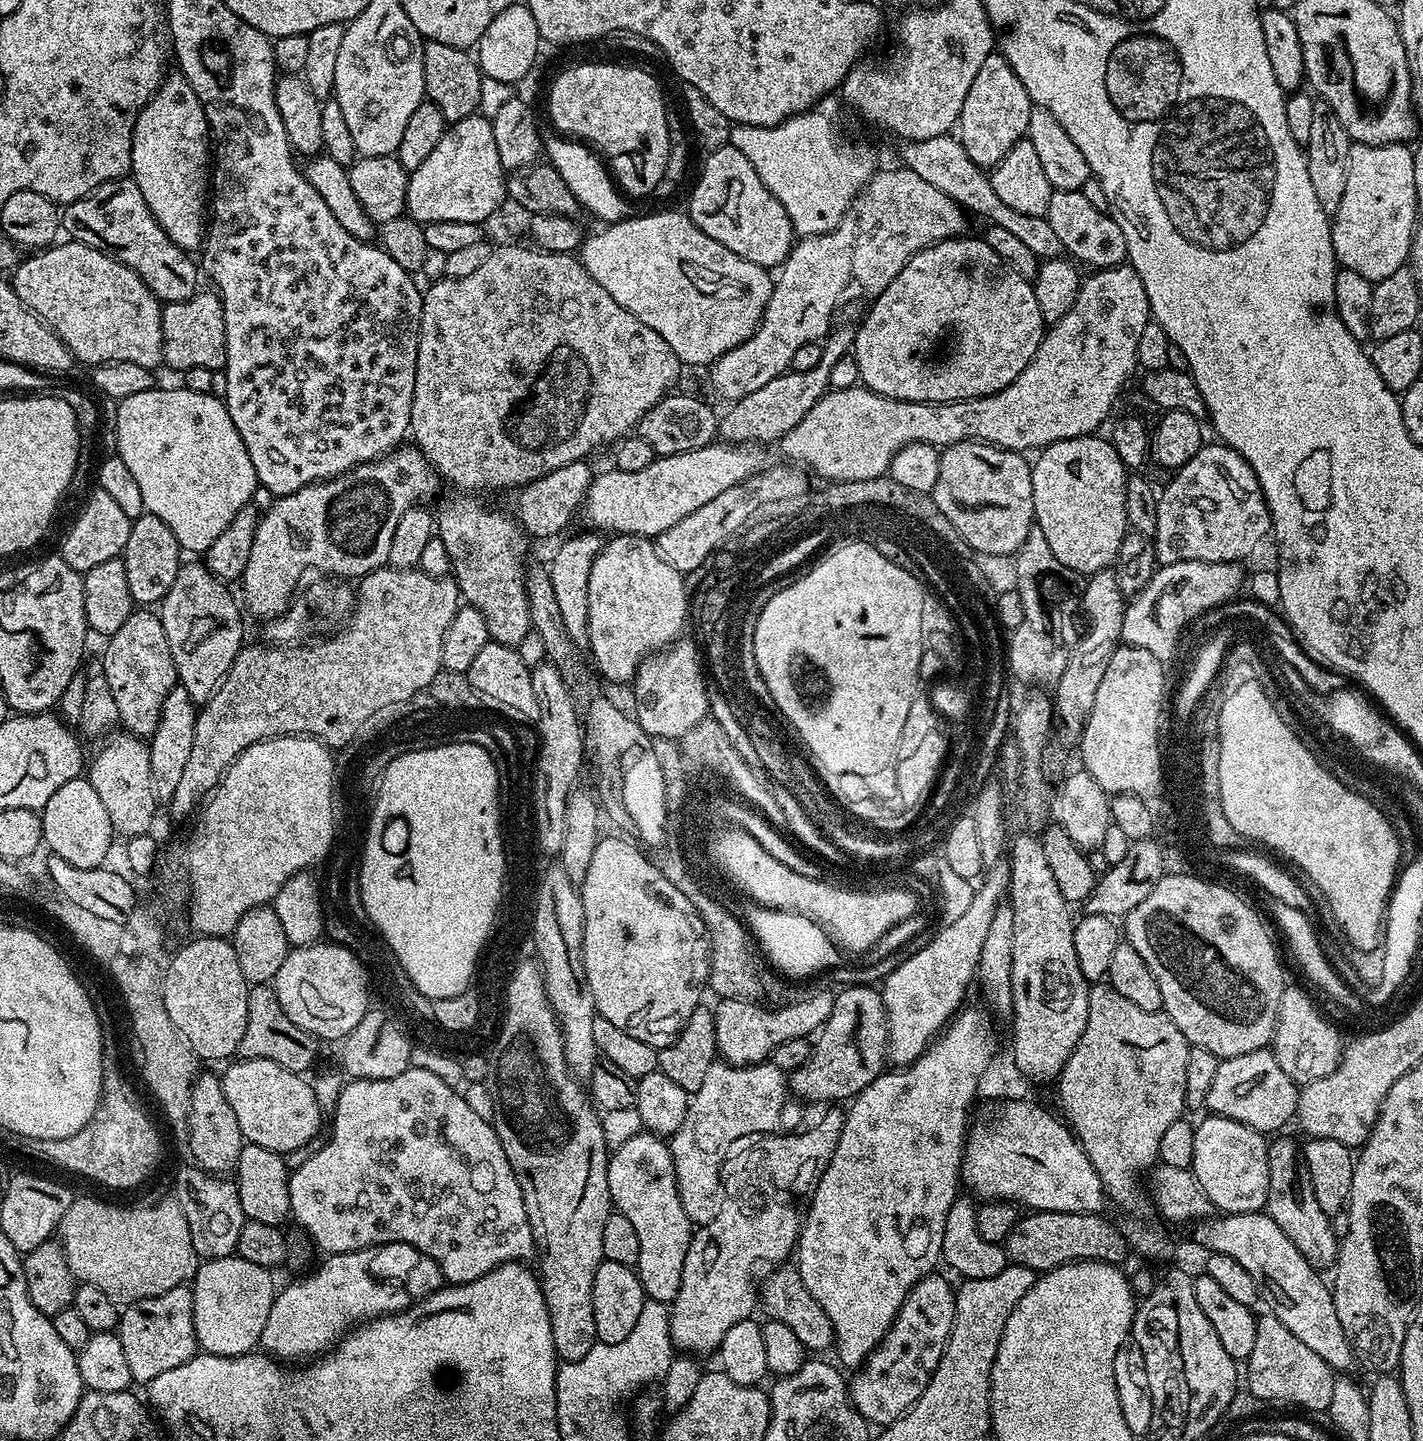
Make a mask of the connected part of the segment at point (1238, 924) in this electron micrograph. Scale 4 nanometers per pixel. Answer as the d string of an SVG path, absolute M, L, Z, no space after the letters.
M1169 879L1160 884L1160 888L1157 888L1151 898L1142 898L1142 902L1138 902L1138 906L1134 906L1134 910L1130 910L1122 920L1122 932L1126 937L1127 944L1134 946L1134 950L1138 950L1138 954L1142 954L1146 966L1150 966L1150 974L1154 974L1154 978L1158 982L1158 990L1162 990L1164 1015L1169 1016L1174 1022L1174 1026L1178 1026L1178 1030L1182 1030L1182 1034L1191 1047L1210 1050L1210 1054L1220 1057L1221 1060L1238 1058L1238 1054L1250 1054L1250 1050L1268 1048L1271 1045L1272 1033L1276 1031L1276 1019L1280 1013L1280 999L1286 987L1284 968L1280 965L1276 944L1272 941L1267 926L1260 921L1259 914L1245 900L1243 895L1231 896L1229 892L1209 887L1208 884L1202 884L1197 880Z

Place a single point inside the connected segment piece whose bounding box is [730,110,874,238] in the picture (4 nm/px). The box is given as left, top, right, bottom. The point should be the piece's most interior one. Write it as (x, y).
(803, 161)

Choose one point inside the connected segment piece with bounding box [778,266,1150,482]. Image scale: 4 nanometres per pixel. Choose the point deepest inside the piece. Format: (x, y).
(1067, 390)

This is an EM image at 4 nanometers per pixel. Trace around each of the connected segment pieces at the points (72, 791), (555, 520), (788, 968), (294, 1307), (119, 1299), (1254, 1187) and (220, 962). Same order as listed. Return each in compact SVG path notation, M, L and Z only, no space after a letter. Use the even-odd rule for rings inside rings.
M77 778L58 786L58 791L46 802L40 818L44 827L44 844L51 855L79 868L99 868L112 848L114 833L106 805L98 799L94 786L86 778Z
M575 460L534 482L525 484L515 493L514 519L529 537L537 536L540 540L548 540L556 535L559 537L559 532L578 516L584 507L584 499L594 475L593 469L588 469L586 465L584 460Z
M755 902L745 905L744 923L749 931L762 930L760 950L768 964L782 976L792 980L802 980L818 972L832 970L832 962L836 960L834 951L837 945L829 938L824 928L812 919L793 912L778 911L766 908Z
M402 1242L382 1244L374 1248L363 1248L362 1250L354 1250L353 1252L337 1252L335 1254L325 1255L323 1259L324 1261L322 1261L309 1276L304 1276L301 1280L296 1280L293 1284L286 1285L285 1288L283 1285L283 1287L277 1291L274 1306L270 1306L270 1318L266 1318L266 1330L262 1330L262 1338L260 1339L259 1347L263 1349L267 1355L281 1362L296 1360L299 1356L308 1356L304 1358L319 1357L321 1354L327 1353L329 1350L335 1348L336 1345L361 1322L377 1316L391 1316L397 1312L404 1312L412 1303L418 1300L425 1300L427 1296L434 1294L439 1288L445 1287L446 1284L438 1262L434 1262L434 1258L430 1258L430 1254L422 1254L422 1250L418 1250L414 1246L403 1244Z
M92 1196L73 1199L60 1219L58 1243L77 1281L98 1286L120 1306L187 1285L198 1267L186 1214L172 1198L153 1208L119 1208Z
M1211 1114L1205 1117L1204 1121L1196 1124L1194 1134L1194 1162L1191 1169L1196 1176L1198 1186L1202 1186L1206 1198L1210 1198L1213 1209L1229 1216L1265 1211L1270 1190L1269 1141L1265 1133L1254 1130L1242 1122L1234 1122L1234 1118Z
M197 935L196 940L184 944L176 952L172 965L167 965L165 978L165 1002L170 1022L178 1026L182 1038L194 1050L194 1054L201 1061L224 1060L235 1057L240 1050L242 1034L246 1034L246 998L249 983L244 979L242 970L238 966L238 954L234 954L231 939L222 936Z

